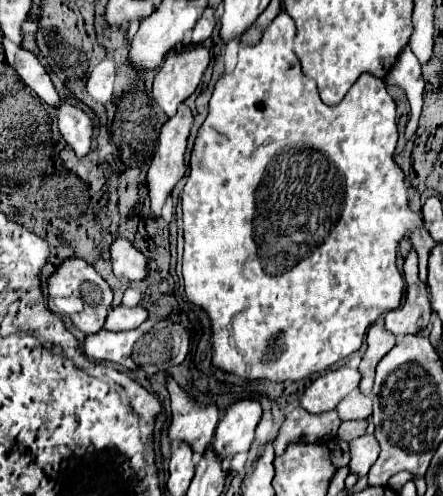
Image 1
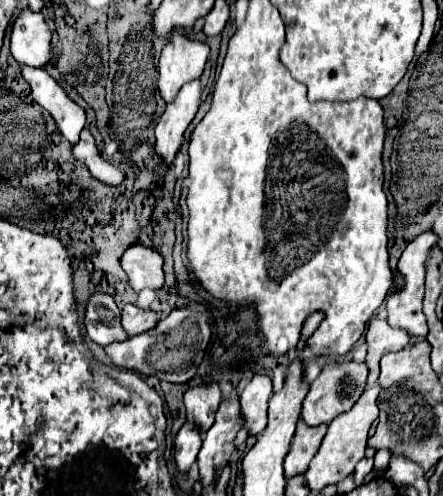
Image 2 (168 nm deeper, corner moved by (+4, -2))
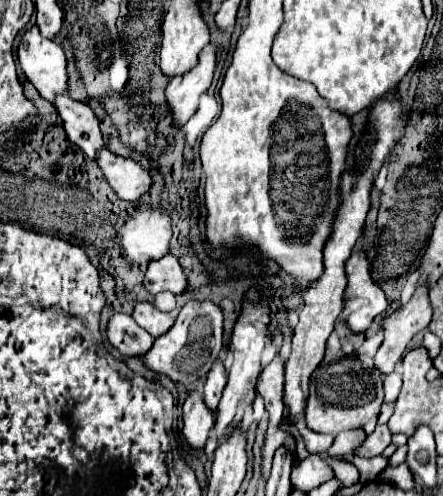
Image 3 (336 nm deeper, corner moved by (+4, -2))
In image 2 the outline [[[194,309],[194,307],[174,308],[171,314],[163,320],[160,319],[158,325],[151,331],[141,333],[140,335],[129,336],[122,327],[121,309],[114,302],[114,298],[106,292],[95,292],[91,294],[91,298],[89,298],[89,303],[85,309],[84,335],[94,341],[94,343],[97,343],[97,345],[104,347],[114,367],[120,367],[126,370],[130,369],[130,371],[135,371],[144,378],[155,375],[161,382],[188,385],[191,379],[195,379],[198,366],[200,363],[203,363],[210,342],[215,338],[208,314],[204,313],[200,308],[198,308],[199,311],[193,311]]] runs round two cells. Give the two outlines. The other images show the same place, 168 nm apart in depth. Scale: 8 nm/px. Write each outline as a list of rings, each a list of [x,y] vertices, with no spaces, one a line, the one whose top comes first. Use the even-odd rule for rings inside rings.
[[[106,292],[91,294],[85,309],[84,335],[101,347],[128,340],[121,324],[121,309]]]
[[[174,308],[171,314],[163,320],[160,319],[151,331],[129,336],[126,341],[104,347],[113,362],[112,365],[135,371],[144,378],[155,375],[161,382],[188,385],[191,379],[195,379],[198,366],[203,363],[210,342],[215,338],[208,314],[200,308],[199,311],[193,311],[194,309]]]

